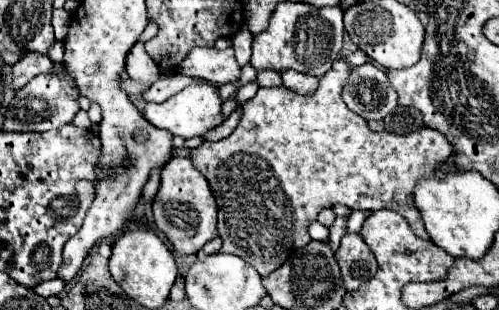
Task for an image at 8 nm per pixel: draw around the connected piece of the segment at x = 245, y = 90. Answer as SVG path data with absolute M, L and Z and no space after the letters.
M256 83L244 85L244 87L238 91L238 95L236 95L236 105L242 105L242 103L246 103L248 99L252 99L252 97L256 95L256 91L258 91L258 85L256 85Z

